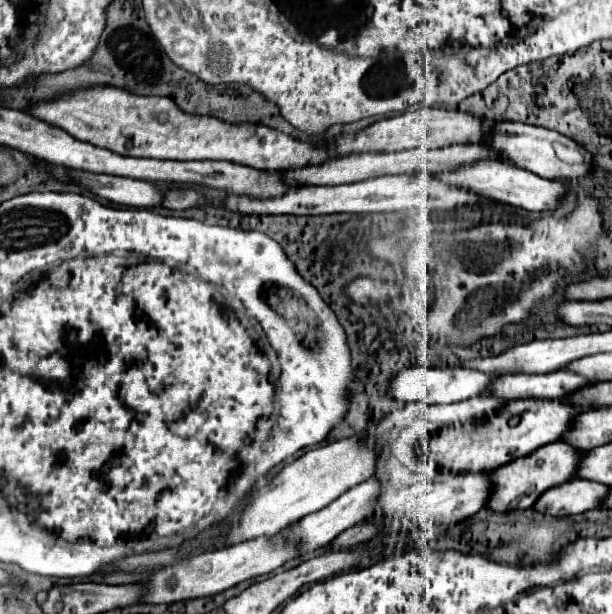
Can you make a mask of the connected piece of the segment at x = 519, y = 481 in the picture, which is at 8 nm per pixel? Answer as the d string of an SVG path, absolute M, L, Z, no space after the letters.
M558 441L558 443L550 443L546 447L540 447L538 451L534 451L534 455L514 459L514 463L508 463L508 465L502 465L502 467L494 469L498 491L494 493L494 499L490 499L488 507L492 511L510 511L510 509L532 507L544 491L574 479L584 455L586 455L584 451L572 447L570 443Z

